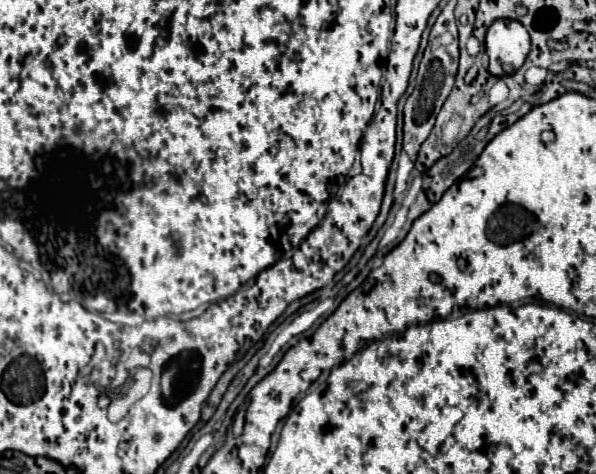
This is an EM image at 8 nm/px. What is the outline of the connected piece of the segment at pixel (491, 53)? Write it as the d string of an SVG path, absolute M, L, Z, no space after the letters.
M498 19L486 33L486 55L490 59L488 71L496 77L510 75L522 67L530 53L530 35L522 23L512 19Z

